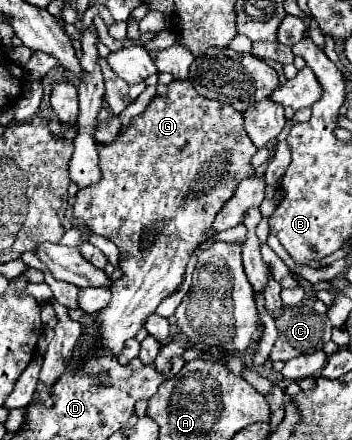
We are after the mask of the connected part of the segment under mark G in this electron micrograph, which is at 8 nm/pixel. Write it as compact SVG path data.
M189 81L171 83L167 97L155 97L149 107L139 117L131 119L131 123L121 129L111 143L99 143L97 147L101 179L79 189L73 215L89 227L91 233L117 245L123 277L113 283L111 303L97 313L95 323L89 325L85 333L93 335L103 351L119 355L125 341L135 337L143 327L143 319L155 313L157 305L183 283L191 251L203 239L203 233L211 227L215 215L233 195L239 181L253 175L249 161L257 151L243 129L243 115L225 103L195 95Z

